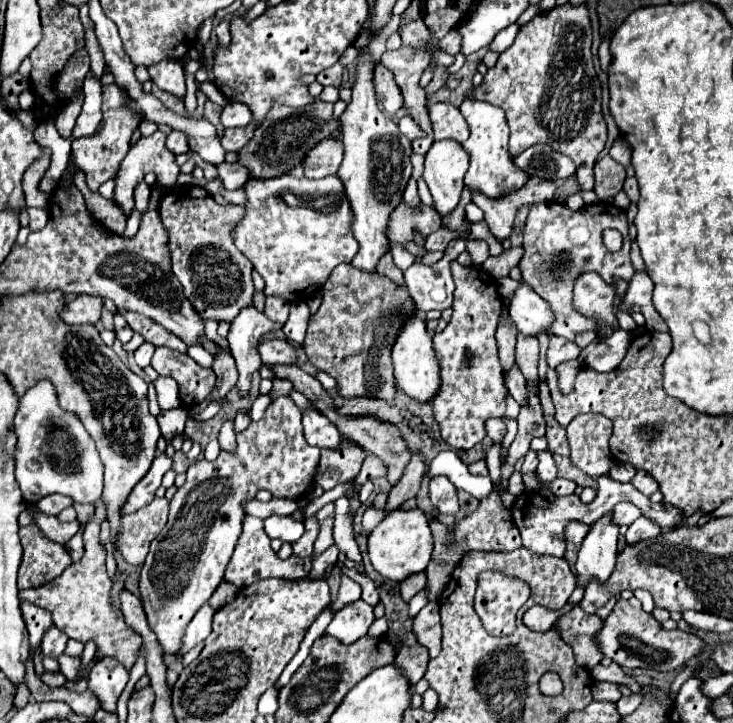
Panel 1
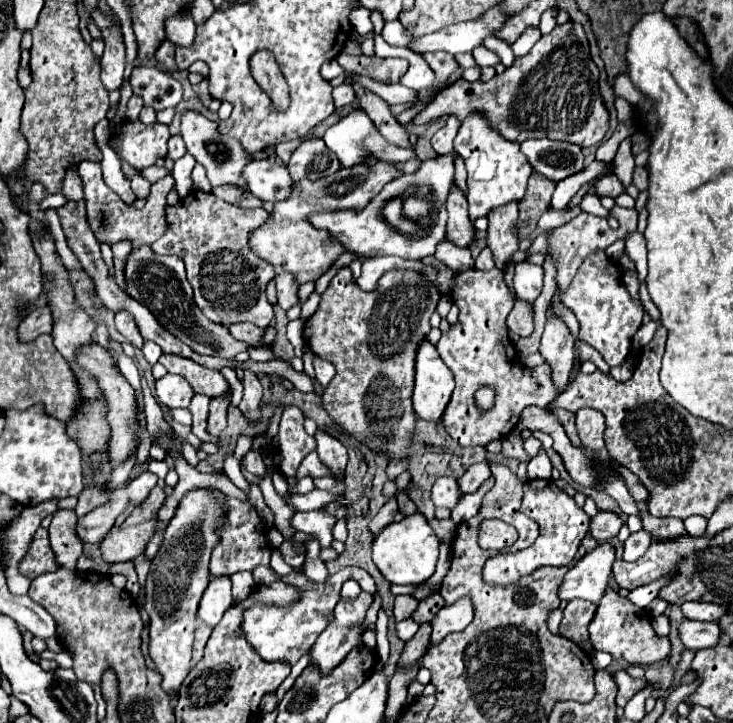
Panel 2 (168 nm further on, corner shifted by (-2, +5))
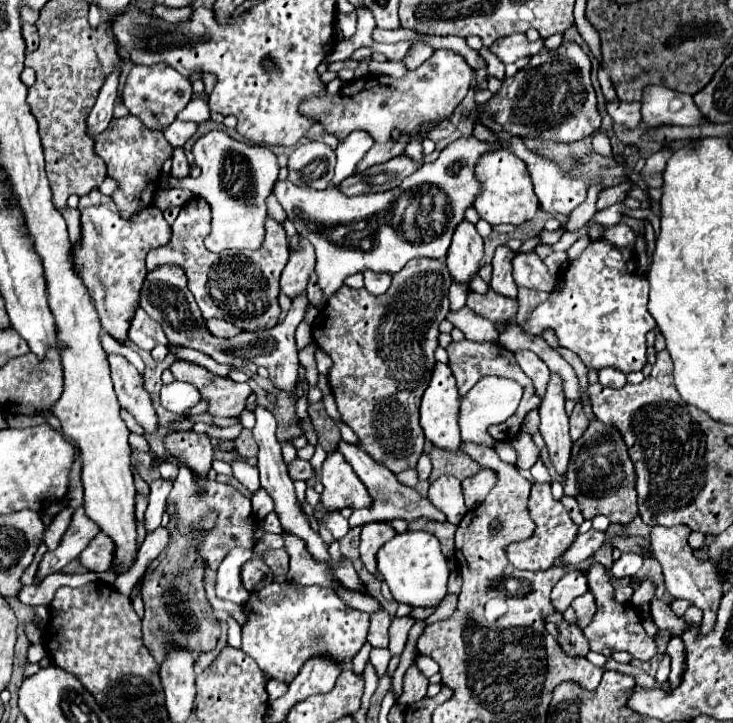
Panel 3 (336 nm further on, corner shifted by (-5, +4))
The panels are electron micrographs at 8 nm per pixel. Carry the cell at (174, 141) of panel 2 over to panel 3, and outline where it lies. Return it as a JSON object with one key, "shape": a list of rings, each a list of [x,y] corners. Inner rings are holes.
{"shape":[[[174,149],[174,157],[172,157],[172,177],[188,177],[190,175],[190,165],[188,159],[184,155],[184,149]]]}

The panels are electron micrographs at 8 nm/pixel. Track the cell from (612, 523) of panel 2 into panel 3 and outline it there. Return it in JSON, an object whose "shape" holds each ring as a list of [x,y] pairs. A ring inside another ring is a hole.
{"shape":[[[590,529],[574,539],[570,549],[566,549],[562,557],[558,557],[558,563],[554,563],[554,567],[574,567],[592,557],[602,547],[602,543],[604,543],[604,533]]]}

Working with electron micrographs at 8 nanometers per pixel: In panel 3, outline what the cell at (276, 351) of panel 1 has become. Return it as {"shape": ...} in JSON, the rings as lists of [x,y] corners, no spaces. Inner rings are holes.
{"shape":[[[208,319],[208,321],[206,321],[206,329],[208,329],[214,337],[234,337],[234,335],[242,333],[238,327],[230,325],[228,321],[222,321],[222,319]]]}

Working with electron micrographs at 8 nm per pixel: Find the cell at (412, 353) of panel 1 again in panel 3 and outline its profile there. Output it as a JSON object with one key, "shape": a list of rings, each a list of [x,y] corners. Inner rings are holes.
{"shape":[[[436,363],[430,385],[428,385],[428,389],[424,391],[424,397],[422,397],[420,427],[424,429],[426,439],[438,449],[454,451],[454,449],[458,449],[462,445],[460,429],[458,429],[458,405],[460,405],[458,399],[460,399],[460,395],[458,395],[456,381],[454,381],[454,375],[452,375],[450,367],[444,365],[444,363]]]}

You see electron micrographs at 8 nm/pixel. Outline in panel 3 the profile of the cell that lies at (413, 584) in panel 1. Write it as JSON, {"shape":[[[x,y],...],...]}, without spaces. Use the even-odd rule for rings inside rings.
{"shape":[[[396,617],[396,619],[392,619],[390,645],[388,645],[388,651],[392,653],[392,657],[396,657],[396,655],[400,655],[404,651],[406,637],[408,637],[408,631],[410,631],[412,625],[414,625],[412,617]]]}

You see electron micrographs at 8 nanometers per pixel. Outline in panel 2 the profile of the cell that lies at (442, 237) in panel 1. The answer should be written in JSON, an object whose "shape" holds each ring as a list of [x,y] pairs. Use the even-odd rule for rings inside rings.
{"shape":[[[471,112],[455,138],[455,150],[463,156],[467,166],[467,202],[469,202],[469,216],[475,222],[479,216],[487,216],[491,208],[503,206],[513,200],[521,200],[527,188],[527,180],[533,174],[531,164],[519,152],[517,142],[509,142],[503,134],[487,120],[483,112]]]}

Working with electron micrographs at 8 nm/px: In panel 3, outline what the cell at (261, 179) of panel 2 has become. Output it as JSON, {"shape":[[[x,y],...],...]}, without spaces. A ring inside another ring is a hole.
{"shape":[[[460,137],[452,141],[434,163],[422,165],[418,171],[408,175],[400,187],[384,193],[362,193],[348,197],[336,187],[318,191],[292,185],[290,181],[276,181],[274,195],[288,213],[288,219],[296,225],[298,233],[316,247],[316,273],[324,293],[322,307],[352,273],[372,269],[376,273],[394,275],[414,257],[444,257],[454,229],[460,221],[464,221],[466,209],[474,205],[476,195],[482,191],[482,185],[478,185],[474,175],[474,165],[482,153],[498,147],[498,143],[478,141],[476,137]],[[404,197],[406,203],[402,211],[402,203],[398,209],[398,201]],[[298,211],[302,213],[300,217]],[[308,221],[324,223],[326,229],[310,231],[306,227]],[[340,225],[348,227],[348,235],[342,243],[330,239],[330,231]]]}

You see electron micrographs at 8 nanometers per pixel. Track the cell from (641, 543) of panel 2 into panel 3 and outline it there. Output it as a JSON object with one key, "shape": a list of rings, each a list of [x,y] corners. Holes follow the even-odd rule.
{"shape":[[[626,553],[622,555],[614,565],[612,565],[612,577],[616,579],[622,579],[622,577],[634,577],[636,571],[642,567],[644,559],[640,555],[634,555],[634,553]]]}

